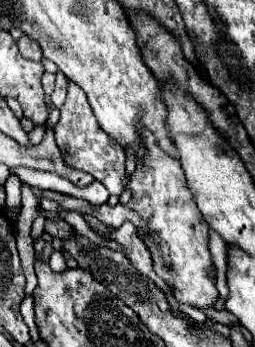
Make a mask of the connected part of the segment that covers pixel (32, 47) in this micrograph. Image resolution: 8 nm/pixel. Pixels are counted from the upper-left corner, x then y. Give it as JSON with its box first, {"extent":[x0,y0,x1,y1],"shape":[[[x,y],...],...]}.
{"extent":[18,35,42,61],"shape":[[[26,35],[18,41],[18,47],[20,47],[20,53],[22,53],[26,59],[30,59],[30,61],[40,61],[40,59],[42,59],[42,49],[40,49],[40,45],[38,45],[36,41],[32,41],[30,37],[26,37]]]}

